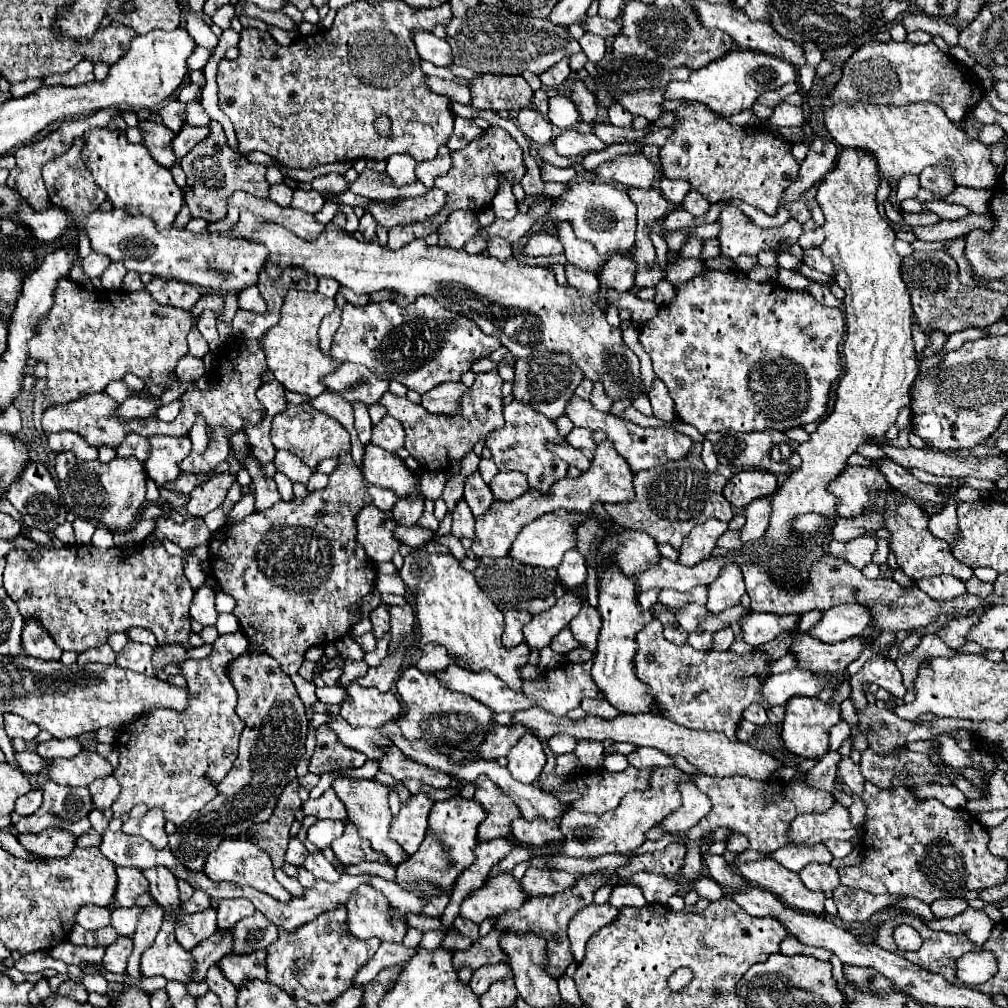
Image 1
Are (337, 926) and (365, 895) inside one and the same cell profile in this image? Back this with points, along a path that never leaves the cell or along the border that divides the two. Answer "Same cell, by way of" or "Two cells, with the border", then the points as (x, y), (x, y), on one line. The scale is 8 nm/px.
Two cells, with the border (345, 905), (347, 912), (346, 922), (348, 922), (348, 928), (352, 936), (360, 940), (369, 940), (376, 937), (382, 941)

